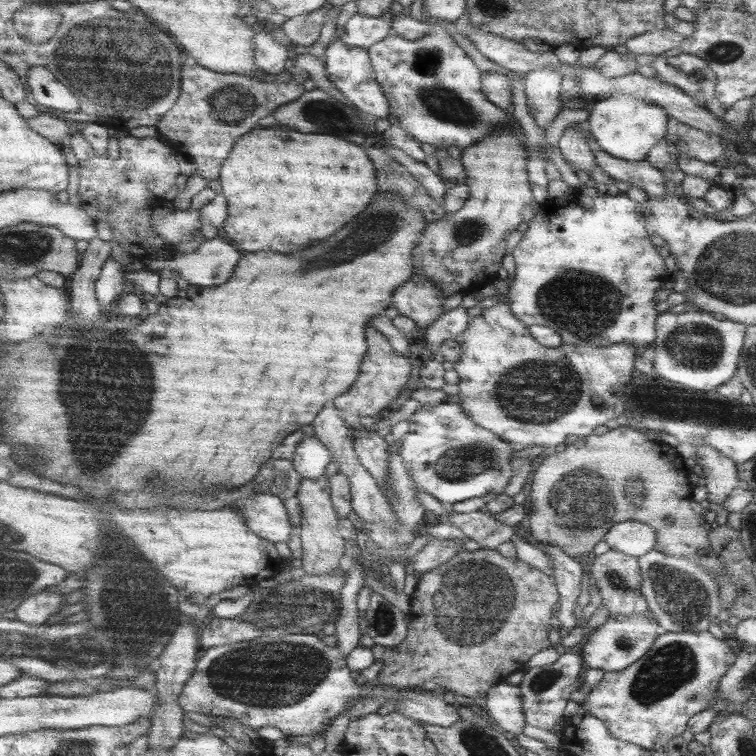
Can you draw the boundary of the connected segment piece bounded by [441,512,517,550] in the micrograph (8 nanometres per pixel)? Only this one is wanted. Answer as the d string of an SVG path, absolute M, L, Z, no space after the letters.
M453 512L449 518L441 520L449 520L451 524L455 524L469 540L477 542L481 550L497 550L501 544L513 542L513 538L517 536L517 528L507 526L499 522L493 514L485 512L469 512L469 514Z

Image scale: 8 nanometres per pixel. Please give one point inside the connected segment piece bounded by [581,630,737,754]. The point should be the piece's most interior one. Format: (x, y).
(649, 704)

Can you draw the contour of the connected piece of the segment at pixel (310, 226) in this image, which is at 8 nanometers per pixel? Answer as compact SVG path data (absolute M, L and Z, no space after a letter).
M275 124L271 128L255 128L243 136L227 164L223 164L223 194L229 200L229 218L225 222L225 232L231 242L245 252L273 250L295 254L311 248L335 232L339 232L347 222L357 218L377 194L375 168L365 152L365 148L329 134L303 134L293 128Z

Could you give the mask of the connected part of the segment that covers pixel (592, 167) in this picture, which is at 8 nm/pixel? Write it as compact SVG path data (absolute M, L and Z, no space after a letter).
M579 124L567 126L563 132L563 138L559 140L561 154L569 164L573 164L575 170L585 170L585 172L595 172L599 170L595 164L595 156L587 144L587 132Z

